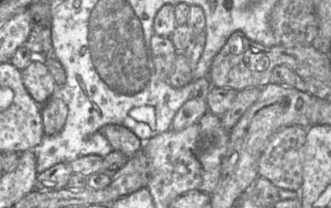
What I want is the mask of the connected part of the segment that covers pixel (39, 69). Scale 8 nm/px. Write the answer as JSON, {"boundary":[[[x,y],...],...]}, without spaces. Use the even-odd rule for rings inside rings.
{"boundary":[[[35,57],[29,66],[22,70],[21,76],[28,93],[39,105],[46,103],[57,88],[43,57]]]}

